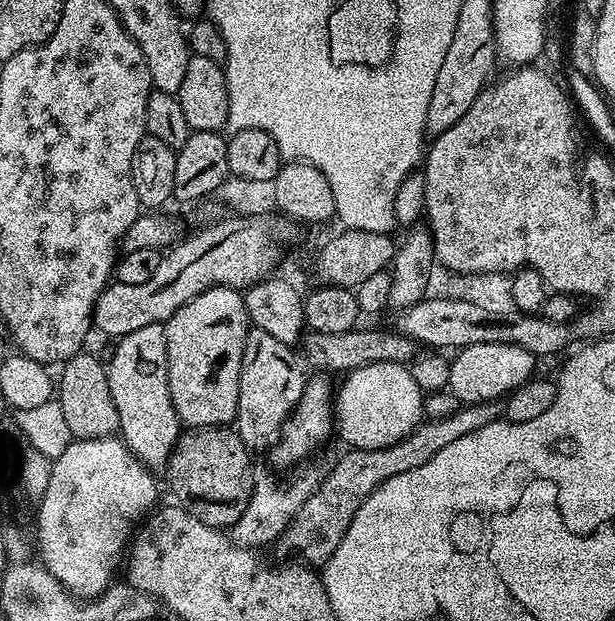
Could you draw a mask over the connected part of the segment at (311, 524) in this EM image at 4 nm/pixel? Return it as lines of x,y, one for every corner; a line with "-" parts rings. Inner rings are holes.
485,401
479,405
458,407
455,413
442,417
439,421
423,420
400,443
392,443
392,447
379,449
351,449
331,467
318,484
318,489
300,507
297,515
291,519
288,528
278,536
276,548
282,553
299,553
301,560
311,567
321,567
340,547
340,539
344,539
344,531
348,531
348,523
360,511
364,499
377,485
387,481
392,475
404,475
404,471
412,471
423,463
428,463
432,455
444,451
448,443
456,443
463,435
472,431
480,431
480,427
488,427
488,423
499,420
500,405
498,401

